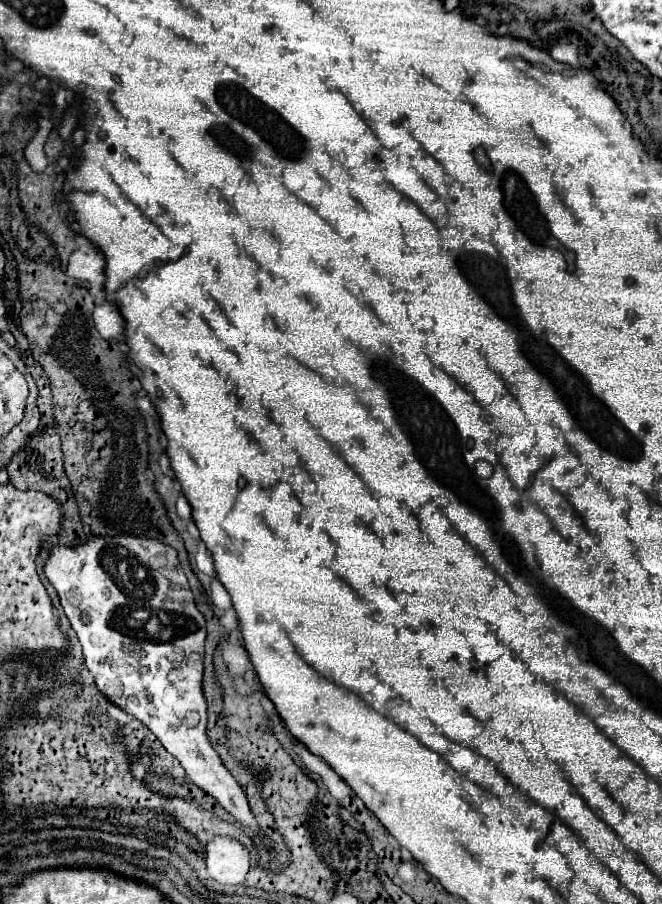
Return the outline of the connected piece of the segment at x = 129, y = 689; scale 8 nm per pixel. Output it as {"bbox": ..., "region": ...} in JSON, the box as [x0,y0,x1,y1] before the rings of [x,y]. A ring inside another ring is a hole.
{"bbox":[45,535,259,829],"region":[[[91,535],[83,545],[77,545],[77,547],[67,547],[67,545],[55,545],[51,551],[49,551],[49,557],[45,561],[45,577],[49,579],[49,583],[55,587],[57,595],[59,595],[59,601],[61,601],[61,607],[73,627],[73,631],[77,633],[77,639],[83,647],[83,659],[85,659],[85,667],[89,669],[89,673],[93,675],[95,679],[95,685],[97,689],[111,701],[115,703],[117,707],[121,707],[123,711],[127,711],[129,715],[133,715],[135,719],[139,719],[143,725],[149,727],[149,731],[163,743],[163,747],[179,759],[179,763],[183,765],[189,781],[193,781],[197,787],[201,787],[203,791],[211,793],[219,803],[221,807],[233,817],[233,821],[237,821],[239,825],[245,825],[249,829],[259,829],[257,827],[257,821],[247,805],[247,799],[245,799],[245,793],[243,789],[239,787],[239,783],[233,779],[233,775],[225,769],[223,761],[219,759],[219,755],[215,753],[215,749],[211,747],[209,739],[207,739],[207,703],[205,703],[205,697],[203,697],[203,689],[201,689],[201,677],[203,677],[203,645],[205,645],[205,617],[197,611],[195,607],[195,601],[193,601],[193,593],[189,591],[189,583],[187,583],[187,577],[179,565],[179,559],[177,559],[177,551],[157,539],[151,539],[151,537],[137,537],[137,535],[107,535],[107,537],[101,537],[101,535]]]}

